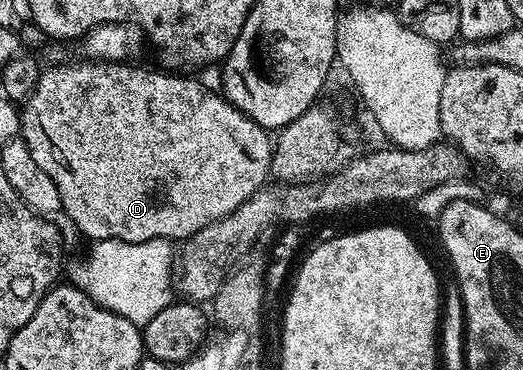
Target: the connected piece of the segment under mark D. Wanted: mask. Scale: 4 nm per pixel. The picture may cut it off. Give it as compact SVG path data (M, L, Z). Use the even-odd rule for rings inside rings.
M82 61L82 62L83 62L83 63L67 63L67 64L65 64L65 65L64 65L64 67L51 67L51 68L49 68L49 69L48 69L48 67L47 67L47 68L46 68L46 70L44 70L44 71L43 71L43 72L42 72L42 75L41 75L41 77L40 77L40 79L39 79L39 83L38 83L38 85L37 85L37 86L36 86L36 87L35 87L35 91L34 91L34 92L32 92L32 94L31 94L31 95L30 95L30 96L28 96L28 98L27 98L27 100L26 100L26 102L25 102L25 106L24 106L24 107L23 107L23 108L22 108L22 111L21 111L21 137L22 137L22 139L23 139L23 140L24 140L24 141L26 141L26 142L27 142L27 145L28 145L28 147L29 147L29 149L30 149L30 150L31 150L31 151L32 151L32 155L33 155L33 160L34 160L34 161L37 161L37 163L38 163L38 164L39 164L39 166L40 166L40 167L41 167L41 169L43 169L43 170L44 170L44 171L45 171L45 173L47 173L47 174L48 174L48 175L49 175L49 177L51 177L51 178L52 178L52 179L53 179L53 181L55 181L55 182L56 182L56 187L57 187L57 189L58 189L58 190L59 190L59 191L60 191L60 201L61 201L61 203L62 203L62 210L61 210L61 211L62 211L62 214L63 214L63 215L65 215L65 214L67 214L67 215L68 215L68 217L69 217L69 218L71 218L71 223L72 223L72 225L73 225L73 226L75 226L75 227L76 227L76 229L77 229L77 230L79 230L79 231L80 231L80 233L81 233L81 234L83 234L83 235L88 235L88 237L89 237L89 238L88 238L88 240L91 240L91 241L98 241L98 240L100 240L100 239L120 239L120 240L121 240L121 241L129 241L129 242L130 242L130 243L136 243L136 242L137 242L137 241L149 241L149 240L150 240L150 239L169 239L169 240L172 240L172 241L185 241L185 240L186 240L186 239L187 239L187 238L188 238L188 237L189 237L189 236L190 236L190 235L192 235L192 234L193 234L193 233L197 233L197 232L198 232L198 231L200 231L200 230L201 230L201 229L205 229L205 225L213 225L213 221L217 221L217 220L218 220L218 219L220 219L220 218L221 218L221 217L225 217L225 216L226 216L226 215L228 215L228 214L229 214L229 213L233 213L233 209L237 209L237 208L238 208L238 207L240 207L240 205L242 205L242 203L244 203L244 202L245 202L245 201L246 201L246 200L247 200L247 199L248 199L248 198L249 198L249 197L253 197L253 193L254 193L254 192L255 192L255 191L257 191L257 190L259 190L259 188L260 188L260 187L262 187L262 186L264 186L264 184L266 184L266 183L267 183L267 182L268 182L268 179L267 179L267 177L268 177L268 178L269 178L269 176L270 176L270 175L271 175L271 174L272 174L272 152L273 152L273 139L272 139L272 136L271 136L271 135L270 135L270 134L269 134L269 131L268 131L268 128L265 128L265 127L262 127L262 126L261 126L261 125L259 125L259 124L257 124L257 123L255 123L255 122L254 122L254 120L252 120L252 119L251 119L251 118L250 118L250 116L248 116L248 115L247 115L247 114L246 114L246 113L245 113L245 112L243 112L243 111L239 111L239 110L238 110L238 109L236 109L236 107L235 107L235 106L233 106L233 105L232 105L232 103L231 103L231 102L229 102L229 100L227 100L227 99L224 99L224 98L223 98L223 96L222 96L222 94L220 94L220 92L219 92L219 91L218 91L218 90L215 90L215 91L210 91L210 89L209 89L209 88L207 88L207 87L206 87L206 85L205 85L205 84L203 84L203 83L198 83L198 81L197 81L197 80L195 80L195 79L186 79L186 77L185 77L185 76L183 76L183 75L166 75L166 73L165 73L165 72L163 72L163 71L146 71L146 69L145 69L145 68L143 68L143 67L135 67L135 66L139 66L139 65L132 65L132 64L131 64L131 63L130 63L130 62L127 62L127 61L124 61L124 62L122 62L122 63L108 63L108 62L104 62L104 61Z

